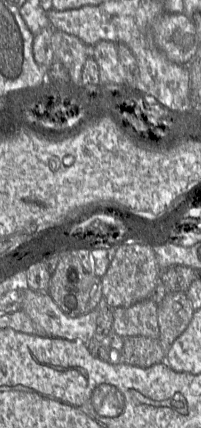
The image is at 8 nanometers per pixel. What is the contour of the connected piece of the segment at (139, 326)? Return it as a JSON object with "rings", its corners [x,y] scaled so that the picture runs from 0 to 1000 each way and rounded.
{"rings":[[[721,699],[642,717],[562,720],[562,776],[602,787],[791,792],[786,710]]]}

